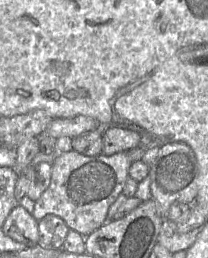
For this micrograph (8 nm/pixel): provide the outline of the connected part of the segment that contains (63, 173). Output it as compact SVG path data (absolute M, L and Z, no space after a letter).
M74 150L61 154L52 163L51 180L48 188L35 201L33 217L39 221L46 215L63 219L69 229L88 236L107 221L111 204L122 193L129 178L131 161L127 152L111 156L85 156Z

